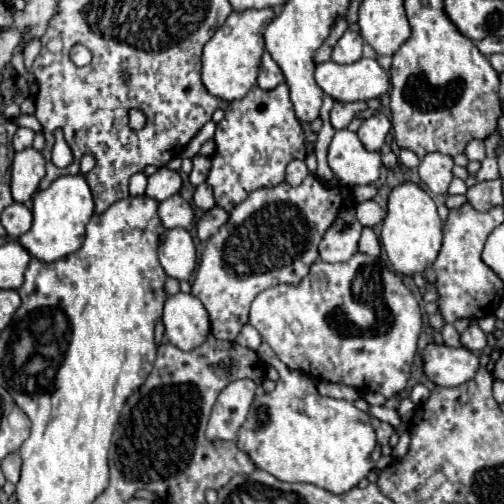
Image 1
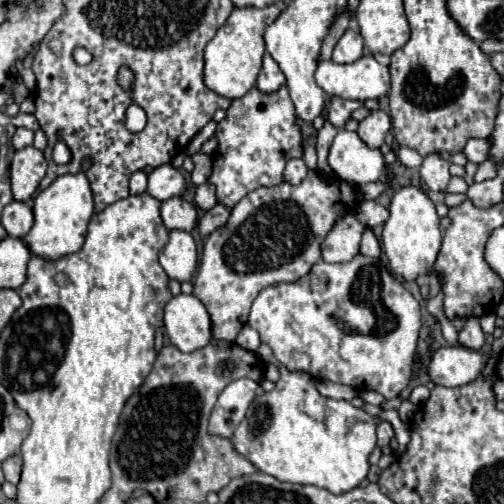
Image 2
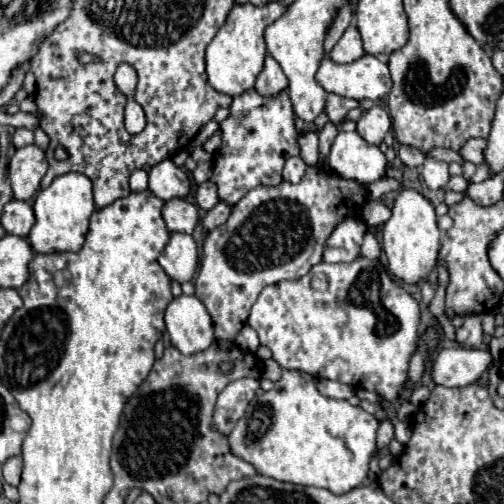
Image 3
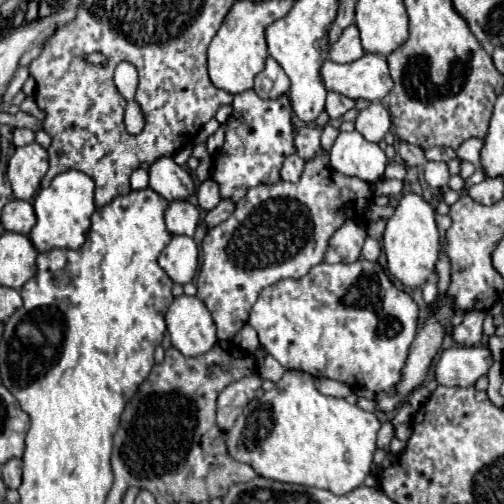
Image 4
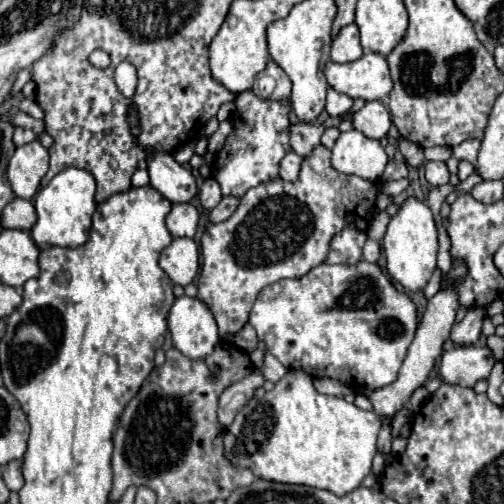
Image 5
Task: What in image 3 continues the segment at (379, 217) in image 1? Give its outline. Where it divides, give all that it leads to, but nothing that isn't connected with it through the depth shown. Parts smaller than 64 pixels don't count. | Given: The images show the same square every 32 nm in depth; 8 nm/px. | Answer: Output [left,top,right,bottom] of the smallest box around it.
[360,200,392,226]

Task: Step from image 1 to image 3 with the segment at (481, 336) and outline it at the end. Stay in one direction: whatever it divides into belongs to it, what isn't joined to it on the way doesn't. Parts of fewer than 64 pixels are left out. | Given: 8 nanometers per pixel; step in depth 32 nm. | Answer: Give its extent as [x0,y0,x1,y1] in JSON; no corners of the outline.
[456,314,484,348]

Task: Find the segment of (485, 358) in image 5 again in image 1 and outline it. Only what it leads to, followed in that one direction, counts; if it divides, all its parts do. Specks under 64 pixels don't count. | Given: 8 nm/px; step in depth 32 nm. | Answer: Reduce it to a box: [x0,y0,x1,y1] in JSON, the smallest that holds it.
[422,342,478,386]

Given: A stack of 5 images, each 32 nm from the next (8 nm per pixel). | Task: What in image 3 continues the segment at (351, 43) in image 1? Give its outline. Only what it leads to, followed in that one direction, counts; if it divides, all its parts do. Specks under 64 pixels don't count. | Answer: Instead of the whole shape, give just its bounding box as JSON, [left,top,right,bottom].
[330,26,364,64]

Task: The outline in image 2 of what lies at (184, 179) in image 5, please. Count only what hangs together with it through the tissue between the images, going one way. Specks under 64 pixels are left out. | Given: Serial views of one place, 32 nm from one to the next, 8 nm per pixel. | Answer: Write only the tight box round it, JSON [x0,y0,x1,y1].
[146,164,186,202]

